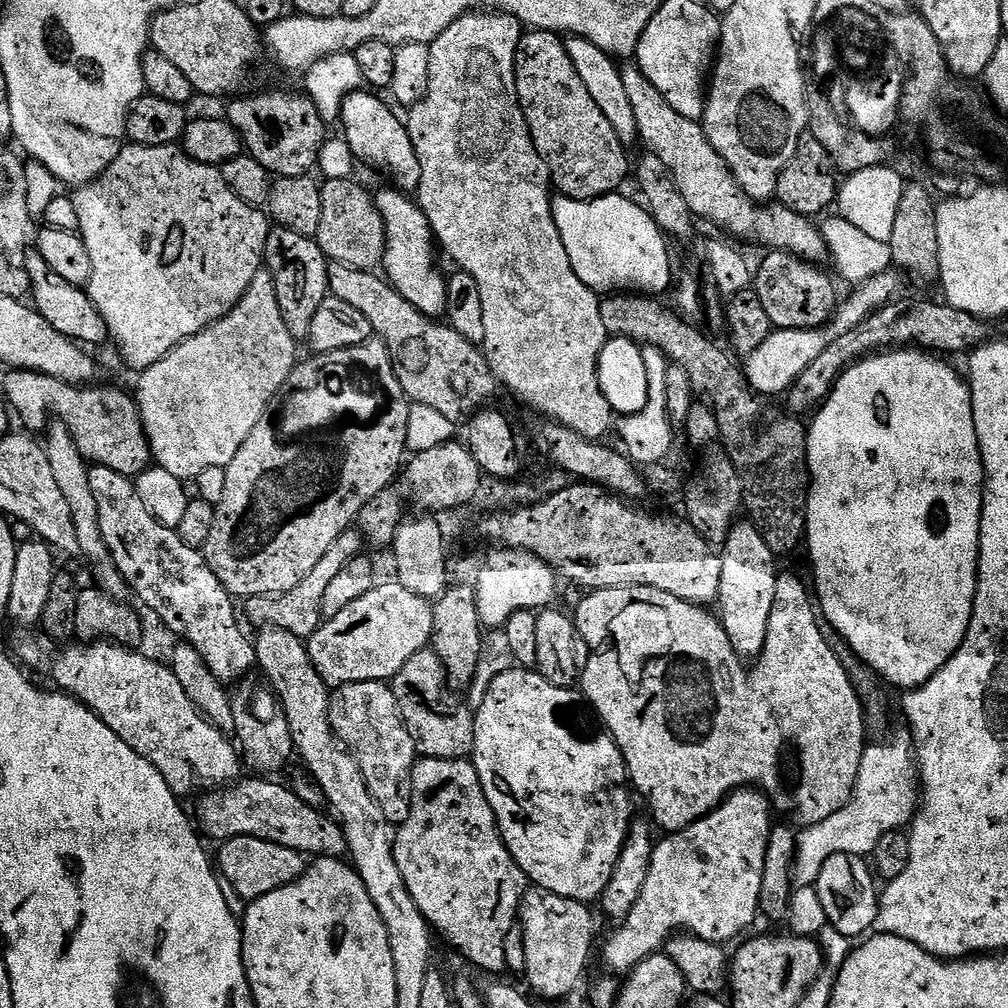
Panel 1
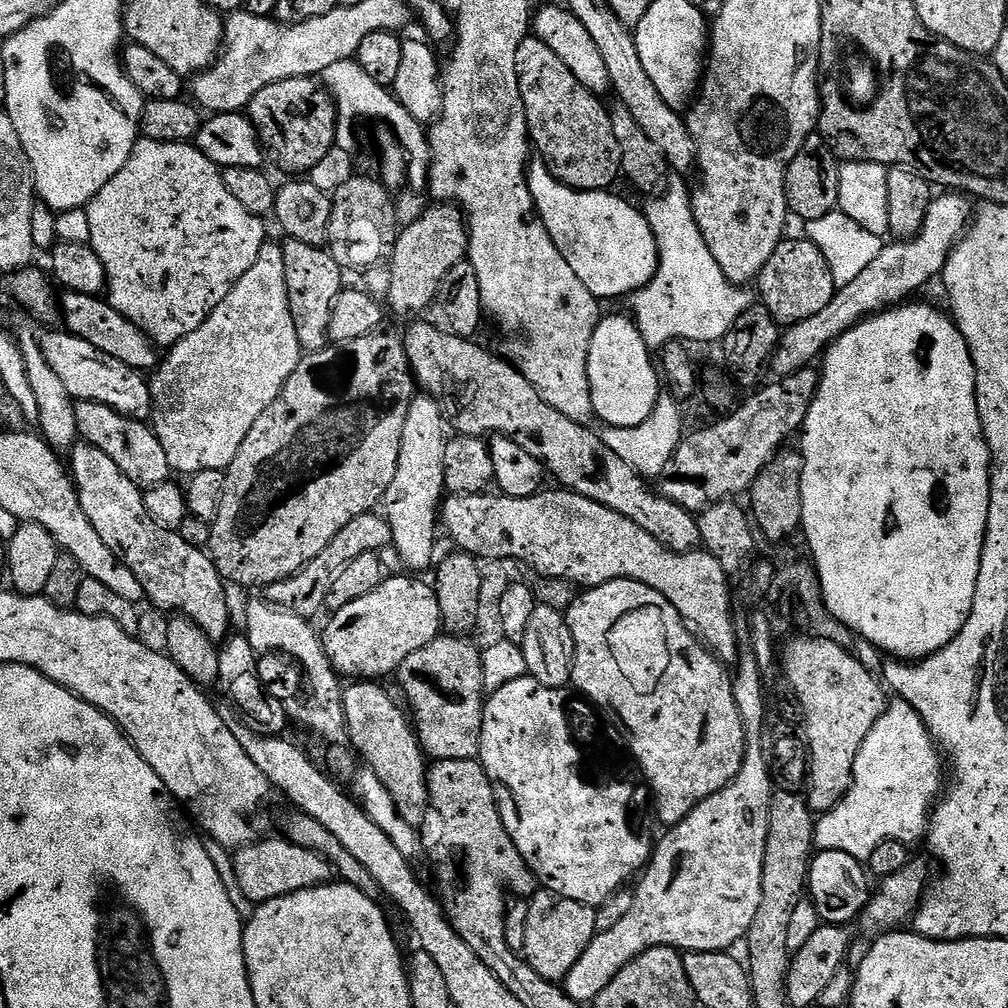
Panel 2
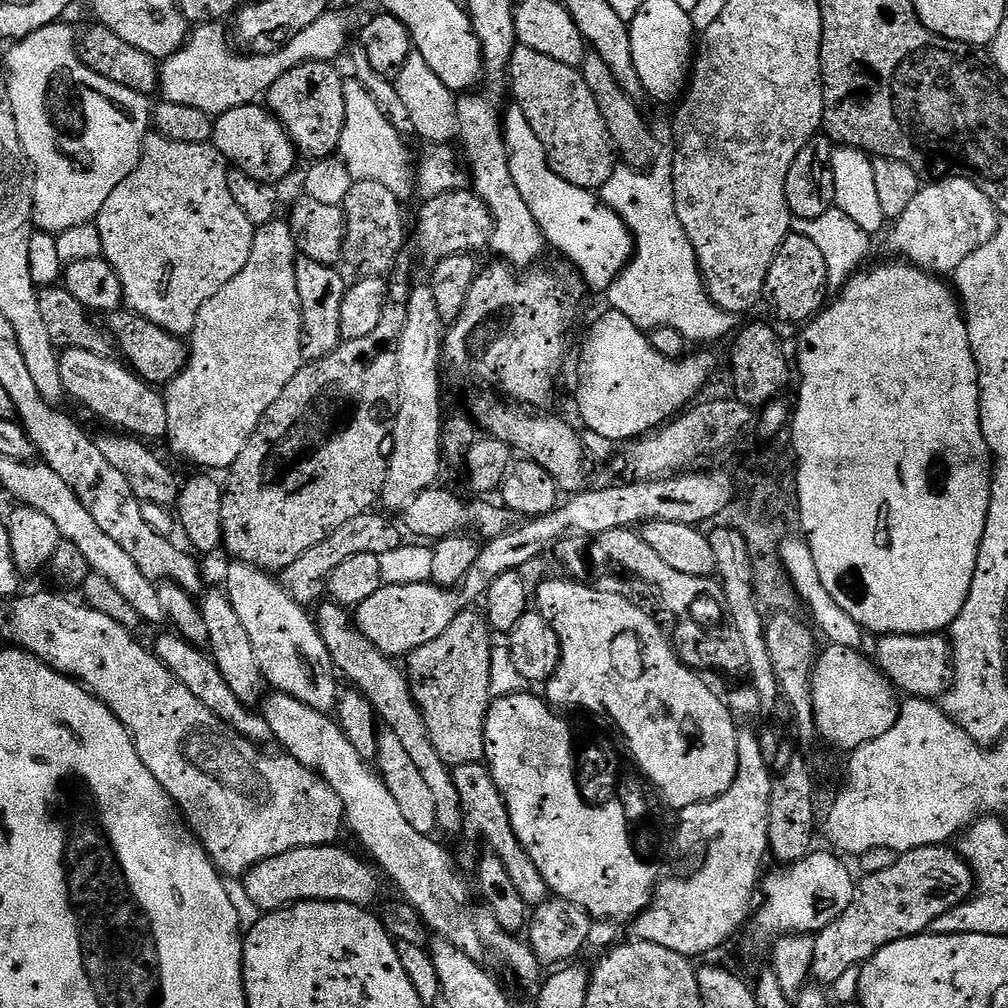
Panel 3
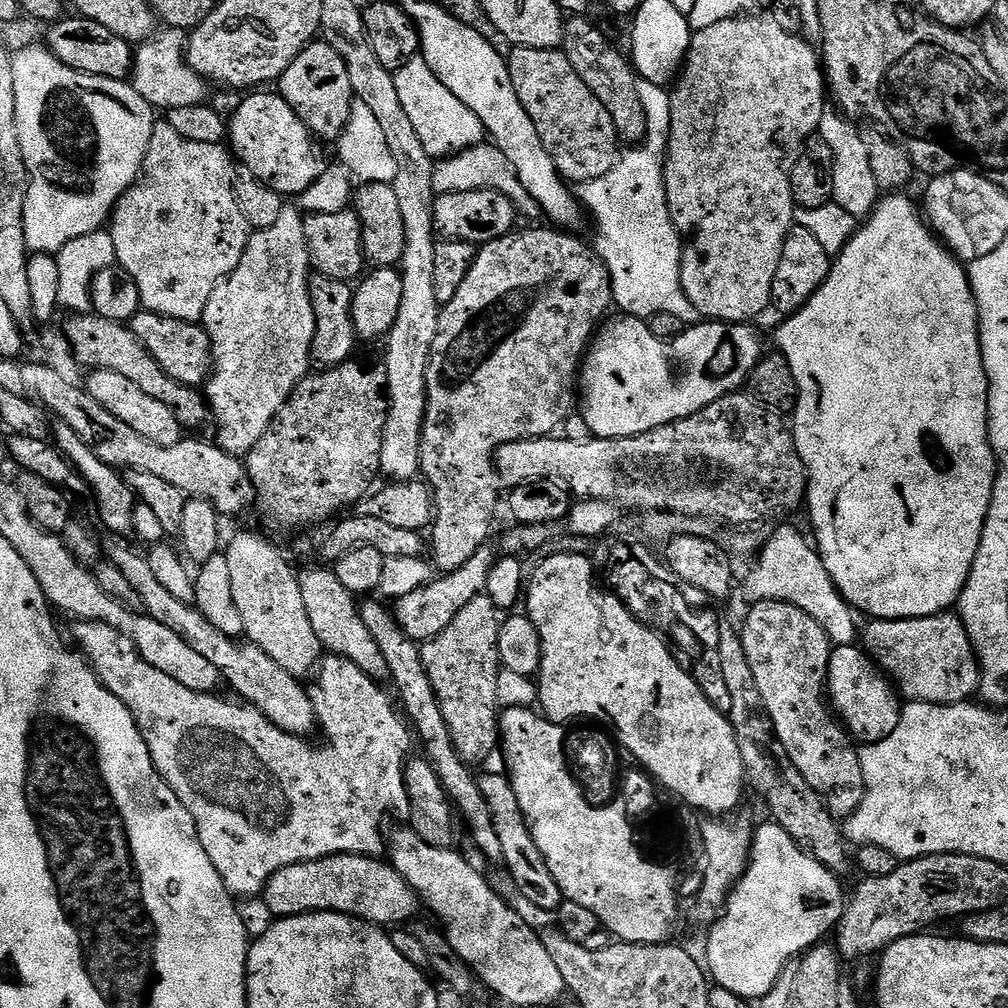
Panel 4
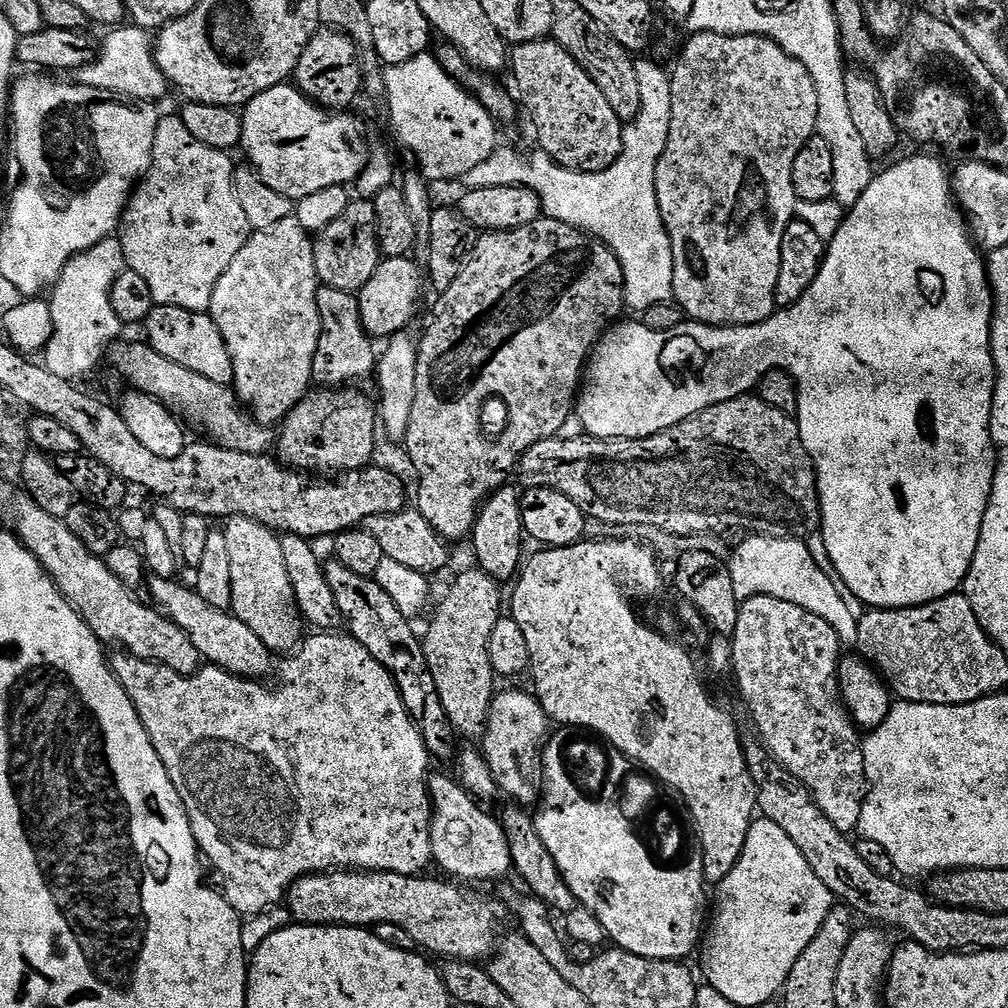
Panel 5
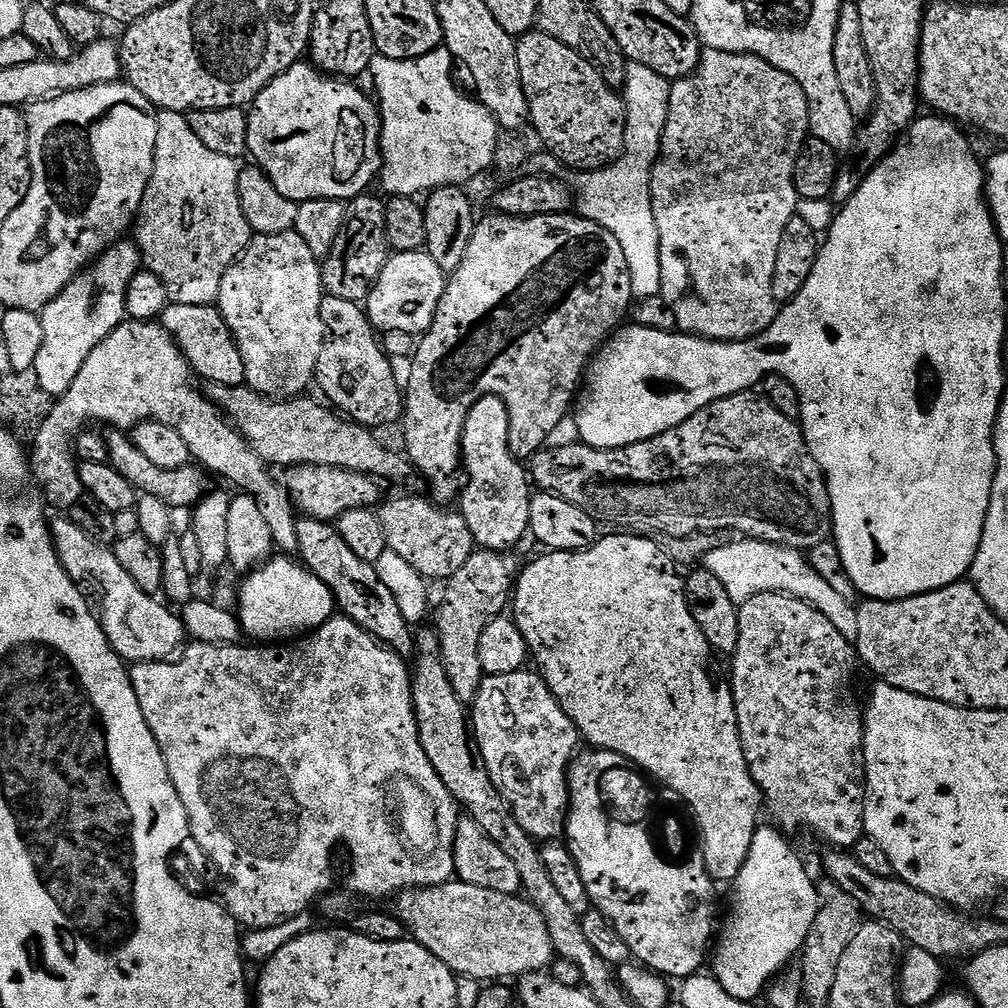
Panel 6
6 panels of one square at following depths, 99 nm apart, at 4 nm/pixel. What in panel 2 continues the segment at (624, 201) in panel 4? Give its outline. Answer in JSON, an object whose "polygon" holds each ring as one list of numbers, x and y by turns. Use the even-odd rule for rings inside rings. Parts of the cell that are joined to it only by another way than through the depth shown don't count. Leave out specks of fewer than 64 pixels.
{"polygon":[[672,174,668,177,666,187,659,194,643,205,644,217,650,222,650,230,656,239,656,245,660,251,660,265,656,276,645,288,632,293,631,319,636,321,636,329,642,334,645,346,651,352,661,351,665,345,673,342,694,344,710,344,723,341,726,334,746,314,746,310,754,307,756,294,753,289,731,284,722,274,722,268,710,254,710,248,702,238,702,230,698,230,696,219,692,213,692,197,689,185,684,185,685,177,680,174]]}

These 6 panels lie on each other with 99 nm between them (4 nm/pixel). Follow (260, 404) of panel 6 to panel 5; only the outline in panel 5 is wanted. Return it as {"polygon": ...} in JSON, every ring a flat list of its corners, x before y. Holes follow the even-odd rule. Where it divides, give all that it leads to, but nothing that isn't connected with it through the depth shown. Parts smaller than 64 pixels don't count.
{"polygon":[[146,342,124,343,112,344,107,349,106,360,116,367,118,375,125,376,132,383,130,385,135,391,153,396,189,425,192,423,198,431,205,432,208,435,205,437,219,444,221,448,238,450,242,454,255,456,273,451,273,429,267,424,259,424,251,411,240,403,240,399,229,385,210,382,206,374,194,374,194,370,186,370,186,366,178,366,178,362,170,362,170,358,158,354,158,350,154,350]]}

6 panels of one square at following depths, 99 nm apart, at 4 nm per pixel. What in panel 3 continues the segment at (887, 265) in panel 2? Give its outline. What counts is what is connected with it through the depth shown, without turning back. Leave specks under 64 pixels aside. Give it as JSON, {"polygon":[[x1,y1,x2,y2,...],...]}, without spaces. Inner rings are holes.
{"polygon":[[946,176,943,180,925,183,918,190,918,194,914,194,910,206,906,206,906,210,902,210,902,214,891,225,888,248,892,252,901,252,904,255,901,257,907,258,925,272,944,278,947,277,947,272,948,275,956,273,958,266,962,266,962,262,966,262,966,258,970,258,974,250,986,246,986,242,994,238,1001,219,994,202,990,202,990,198,982,194,982,190,973,180,967,180,965,176]]}

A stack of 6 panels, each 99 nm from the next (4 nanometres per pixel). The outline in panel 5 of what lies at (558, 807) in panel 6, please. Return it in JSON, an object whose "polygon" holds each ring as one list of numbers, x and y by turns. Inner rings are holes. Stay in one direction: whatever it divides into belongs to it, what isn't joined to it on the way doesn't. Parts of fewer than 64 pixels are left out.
{"polygon":[[497,691,492,698,488,725,482,737,482,751,496,779,497,789,520,806,535,805,542,796,538,773,542,768,542,749,550,735,550,721,540,701,531,691]]}

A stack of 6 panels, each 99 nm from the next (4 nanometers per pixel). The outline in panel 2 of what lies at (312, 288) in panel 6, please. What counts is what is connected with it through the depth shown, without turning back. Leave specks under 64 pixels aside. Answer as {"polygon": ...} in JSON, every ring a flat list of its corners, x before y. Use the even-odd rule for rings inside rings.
{"polygon":[[272,242,264,243,258,254,258,262,254,262,254,266,250,266,250,270,246,270,246,274,242,274,240,281,232,287,230,294,226,294,222,303,208,315,206,322,202,322,202,326,198,326,198,330,194,330,194,334,186,334,186,338,182,338,178,343,171,345,167,352,168,357,165,360,163,357,159,361,158,367,150,376,150,387,152,389,150,420,154,425,157,438,160,439,162,450,166,450,166,458,170,462,173,473,191,474,202,470,228,469,230,462,234,462,242,442,246,442,246,434,250,434,250,426,254,426,254,422,258,422,258,418,262,418,266,406,270,406,270,402,274,402,274,398,278,398,282,386,286,386,290,374,294,374,294,370,302,359,298,330,294,330,294,318,290,314,290,298,286,286,286,262,282,260,281,245,279,243,272,244]]}

